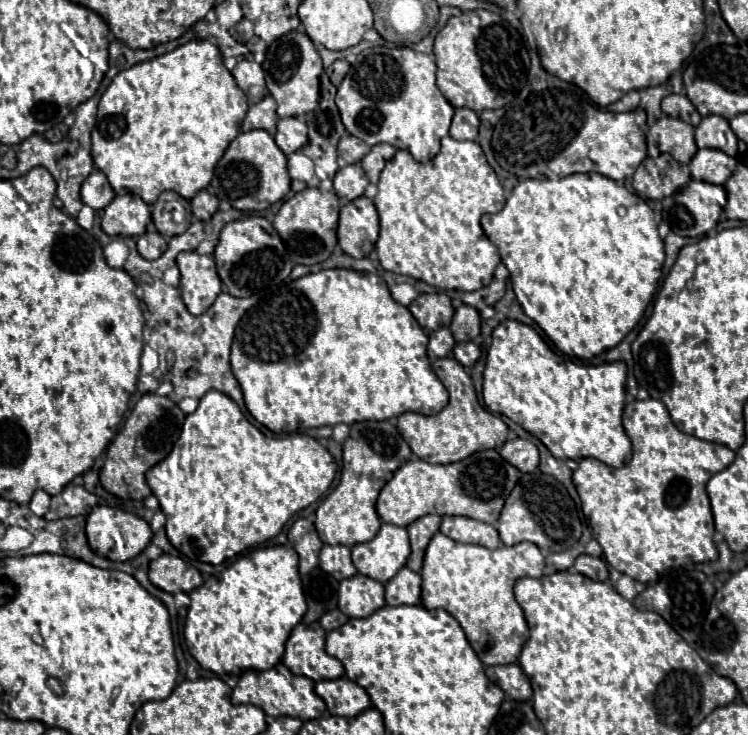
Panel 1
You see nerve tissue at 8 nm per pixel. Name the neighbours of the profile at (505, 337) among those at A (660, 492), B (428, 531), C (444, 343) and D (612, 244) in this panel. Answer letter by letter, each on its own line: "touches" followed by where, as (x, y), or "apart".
A: touches (629, 439)
B: apart
C: apart
D: touches (570, 356)

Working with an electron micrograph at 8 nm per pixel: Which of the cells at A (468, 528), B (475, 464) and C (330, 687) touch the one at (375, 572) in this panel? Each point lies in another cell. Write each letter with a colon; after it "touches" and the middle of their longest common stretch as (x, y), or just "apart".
A: apart
B: touches (394, 525)
C: apart

